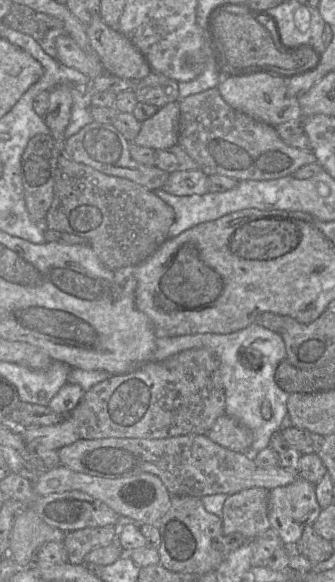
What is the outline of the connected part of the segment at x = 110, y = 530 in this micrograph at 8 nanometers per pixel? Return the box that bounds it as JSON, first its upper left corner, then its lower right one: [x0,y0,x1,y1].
[63,526,117,564]

